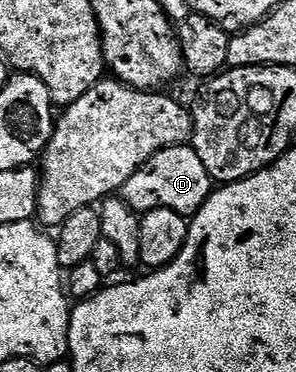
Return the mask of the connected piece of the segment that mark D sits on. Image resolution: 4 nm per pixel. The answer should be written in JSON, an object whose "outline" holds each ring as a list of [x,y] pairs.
{"outline":[[[192,146],[163,148],[121,187],[119,196],[133,212],[144,214],[156,208],[175,210],[179,215],[189,218],[205,204],[205,199],[214,191],[215,181],[207,174],[207,166],[199,162]]]}

